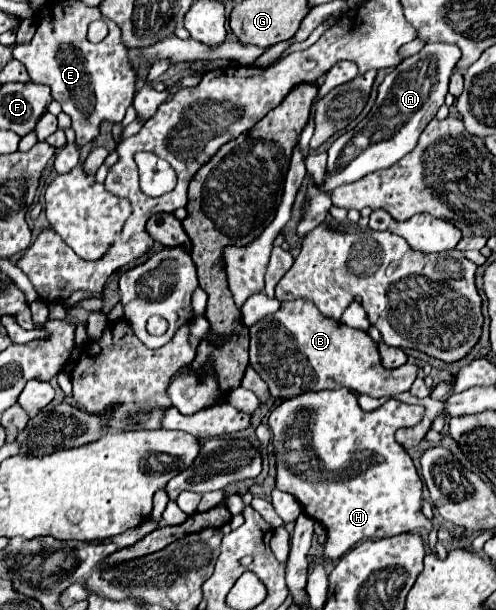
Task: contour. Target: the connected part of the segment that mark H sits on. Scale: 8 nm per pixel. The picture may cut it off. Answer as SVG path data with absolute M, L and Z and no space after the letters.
M340 388L340 390L310 390L304 394L298 394L294 398L286 398L282 400L278 406L274 406L274 410L268 416L268 428L272 432L272 448L274 448L274 458L276 458L276 488L282 492L288 492L292 496L296 496L296 500L302 504L304 514L308 514L310 518L322 522L326 526L326 544L324 544L324 558L336 562L340 556L344 556L352 546L356 546L360 540L368 540L368 538L390 538L396 534L404 534L410 530L418 530L428 526L428 518L422 514L422 482L420 476L414 468L412 458L408 456L408 452L394 440L394 432L398 428L410 428L414 424L418 424L424 416L424 406L410 406L404 402L398 402L394 398L390 398L386 404L382 404L380 408L372 410L372 412L364 412L358 402L356 402L356 394L348 388Z

